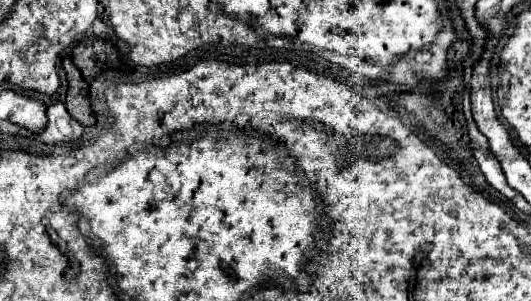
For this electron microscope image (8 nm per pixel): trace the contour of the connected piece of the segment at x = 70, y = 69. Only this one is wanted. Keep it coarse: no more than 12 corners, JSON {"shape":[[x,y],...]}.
{"shape":[[63,58],[69,82],[65,106],[83,126],[91,126],[87,100],[89,84],[71,62]]}

